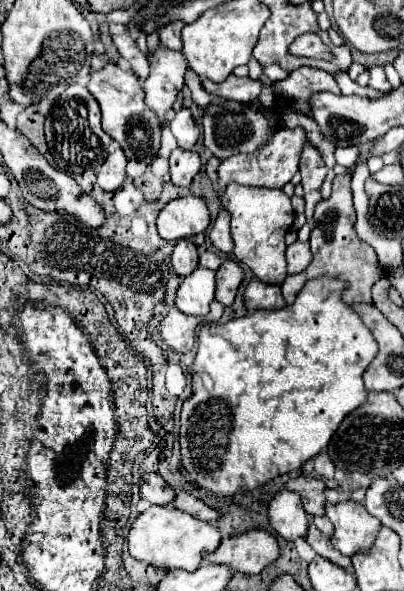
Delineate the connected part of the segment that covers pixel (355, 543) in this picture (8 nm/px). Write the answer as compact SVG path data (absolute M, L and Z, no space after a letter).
M358 502L326 504L326 516L334 524L334 536L330 542L344 556L354 556L358 552L368 552L378 536L380 520L370 516L366 508Z

